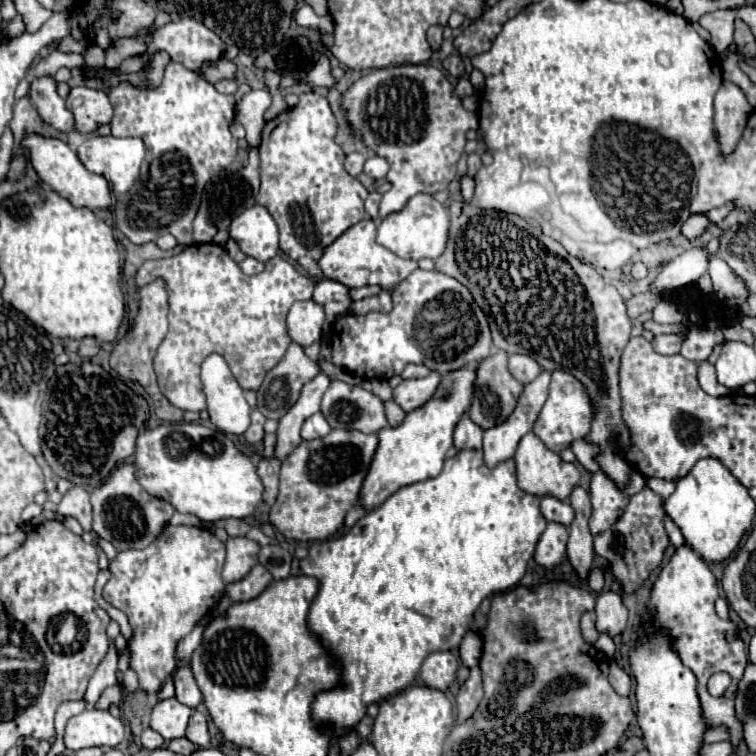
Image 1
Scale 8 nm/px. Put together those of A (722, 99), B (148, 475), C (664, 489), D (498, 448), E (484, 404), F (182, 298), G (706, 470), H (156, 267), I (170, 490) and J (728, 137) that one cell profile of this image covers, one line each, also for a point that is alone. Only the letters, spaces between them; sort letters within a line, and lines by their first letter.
A J
B I
C
D
E
F H
G

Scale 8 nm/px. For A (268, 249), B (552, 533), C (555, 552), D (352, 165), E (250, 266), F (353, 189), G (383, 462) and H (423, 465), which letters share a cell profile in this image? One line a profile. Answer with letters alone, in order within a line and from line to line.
A
B C
D
E
F
G H

